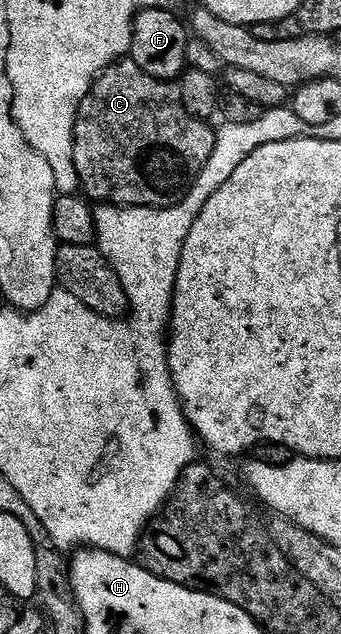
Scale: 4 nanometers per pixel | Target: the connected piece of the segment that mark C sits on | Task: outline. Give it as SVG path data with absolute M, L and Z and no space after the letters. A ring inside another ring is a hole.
M131 60L115 62L113 66L109 66L96 79L96 83L92 86L92 91L82 100L80 115L76 118L76 127L74 128L74 166L80 177L80 190L96 204L145 206L151 210L166 210L169 206L176 206L181 199L182 189L180 190L180 186L185 185L184 187L187 187L189 184L195 182L197 176L202 172L202 168L206 168L206 164L212 159L218 134L215 129L211 130L210 127L212 126L207 121L201 121L199 118L195 118L183 106L183 100L180 98L179 85L142 72L142 68L138 68L138 64Z

